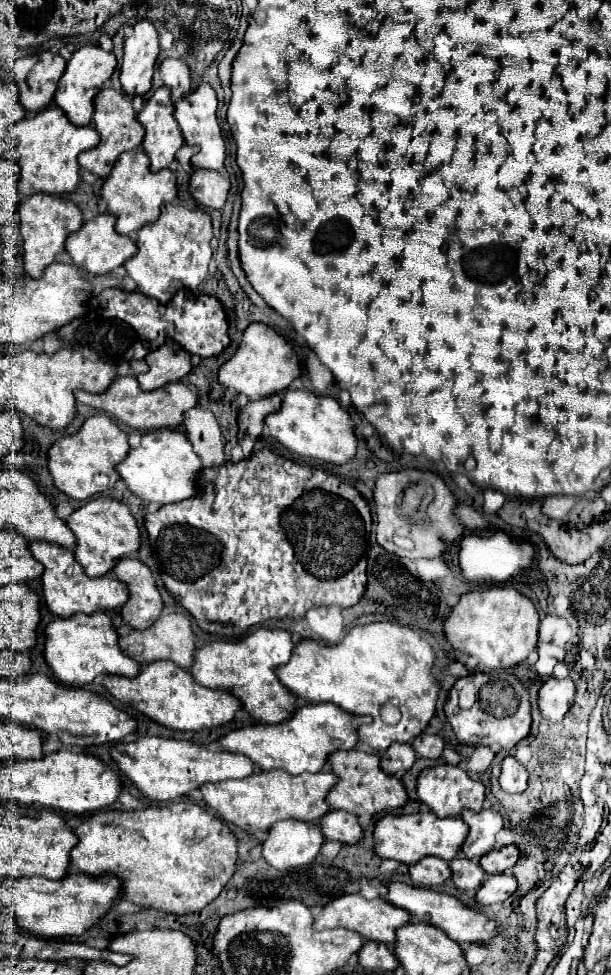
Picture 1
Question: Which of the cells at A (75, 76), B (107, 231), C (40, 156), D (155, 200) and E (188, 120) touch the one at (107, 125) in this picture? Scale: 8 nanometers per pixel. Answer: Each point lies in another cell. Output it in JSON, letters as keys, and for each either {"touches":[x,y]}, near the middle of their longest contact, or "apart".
{"A":{"touches":[93,103]},"B":"apart","C":{"touches":[89,148]},"D":{"touches":[118,157]},"E":"apart"}

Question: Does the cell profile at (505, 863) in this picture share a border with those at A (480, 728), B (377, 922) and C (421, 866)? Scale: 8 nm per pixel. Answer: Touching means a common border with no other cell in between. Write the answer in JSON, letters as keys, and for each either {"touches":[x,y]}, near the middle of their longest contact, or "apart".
{"A":"apart","B":"apart","C":"apart"}

